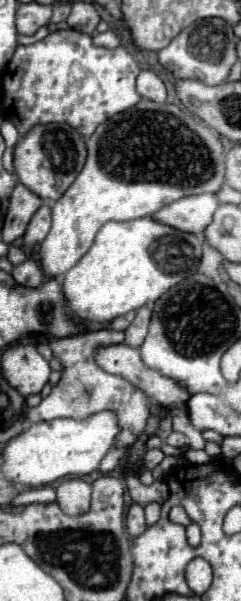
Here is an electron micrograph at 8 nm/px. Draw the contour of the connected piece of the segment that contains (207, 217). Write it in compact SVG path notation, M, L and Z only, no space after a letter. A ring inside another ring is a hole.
M199 194L199 196L187 196L169 206L163 206L153 216L155 220L163 220L163 224L171 224L173 228L179 228L183 232L201 236L205 228L211 224L217 206L219 206L219 200L215 194Z

